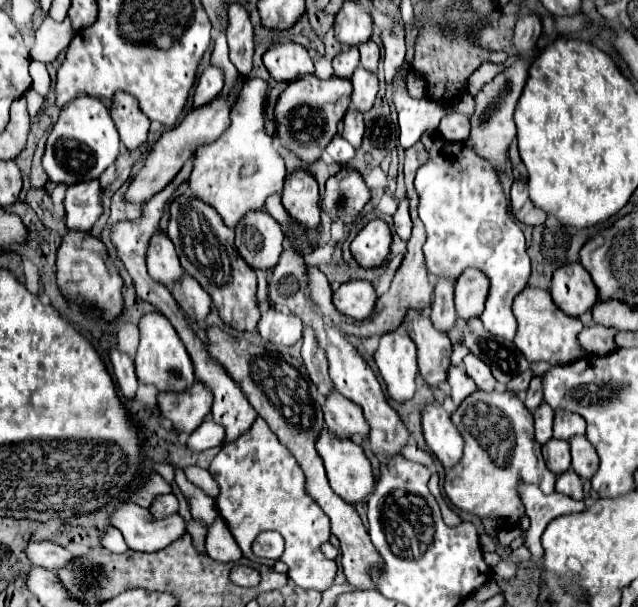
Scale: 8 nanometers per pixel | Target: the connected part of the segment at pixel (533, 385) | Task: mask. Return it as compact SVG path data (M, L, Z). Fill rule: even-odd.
M532 378L532 382L530 382L530 388L528 388L528 392L526 392L526 400L524 400L524 404L526 404L526 408L532 412L532 410L536 410L540 404L542 404L542 382L540 382L540 378Z

